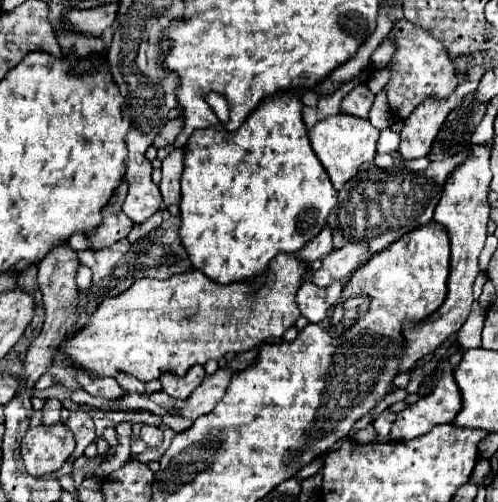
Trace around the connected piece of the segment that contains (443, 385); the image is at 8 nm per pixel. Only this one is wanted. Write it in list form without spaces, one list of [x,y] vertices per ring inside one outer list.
[[[444,364],[444,374],[436,384],[434,392],[420,398],[416,404],[402,410],[392,424],[390,440],[412,440],[420,434],[426,434],[436,424],[454,422],[456,414],[462,408],[460,388],[456,386],[452,366]]]

